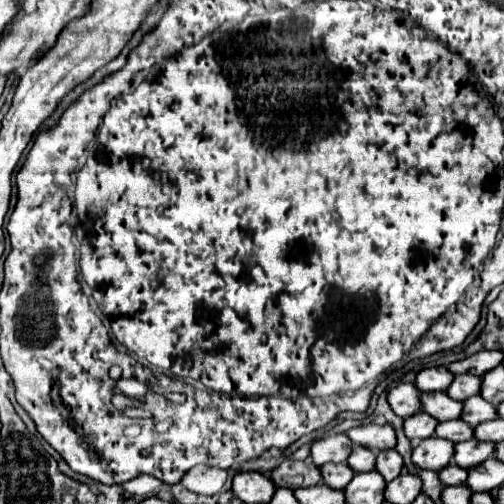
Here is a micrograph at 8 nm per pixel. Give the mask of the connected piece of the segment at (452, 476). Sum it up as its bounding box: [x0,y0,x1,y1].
[440,464,468,486]

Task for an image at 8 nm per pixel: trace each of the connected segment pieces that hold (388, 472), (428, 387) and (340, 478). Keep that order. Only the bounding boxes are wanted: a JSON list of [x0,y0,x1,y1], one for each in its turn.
[[376,450,404,482],[416,368,454,392],[320,462,354,490]]

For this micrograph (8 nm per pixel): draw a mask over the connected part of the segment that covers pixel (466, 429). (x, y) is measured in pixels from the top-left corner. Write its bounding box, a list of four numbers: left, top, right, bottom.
[436,420,474,442]

